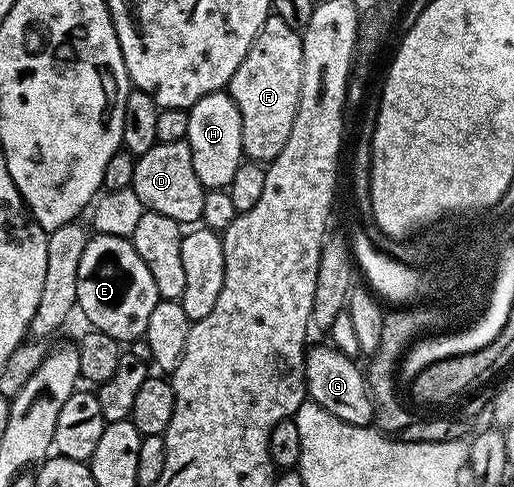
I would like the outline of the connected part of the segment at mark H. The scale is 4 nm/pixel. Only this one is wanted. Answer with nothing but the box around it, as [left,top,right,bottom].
[185,90,245,191]

